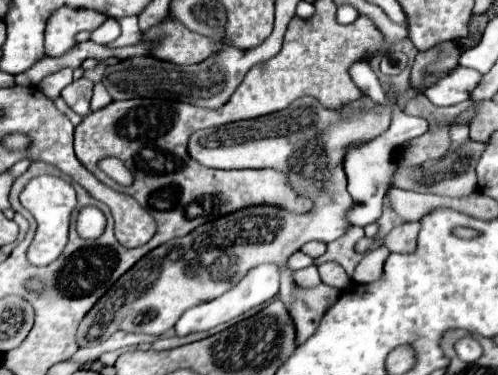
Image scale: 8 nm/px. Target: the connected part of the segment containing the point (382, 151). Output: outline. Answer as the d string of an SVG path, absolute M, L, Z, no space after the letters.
M401 109L397 111L397 121L391 123L391 127L375 137L373 141L369 143L363 143L363 145L357 145L353 149L349 149L345 153L345 159L343 159L343 169L345 169L345 175L347 175L347 191L351 193L355 205L349 209L347 217L349 217L349 223L357 225L357 227L365 227L373 221L377 221L381 217L381 211L383 211L383 199L385 199L385 193L389 191L391 187L391 179L393 179L393 173L397 169L397 161L399 161L399 149L413 137L419 137L427 131L427 121L421 119L421 117L411 117L411 115L405 115Z

